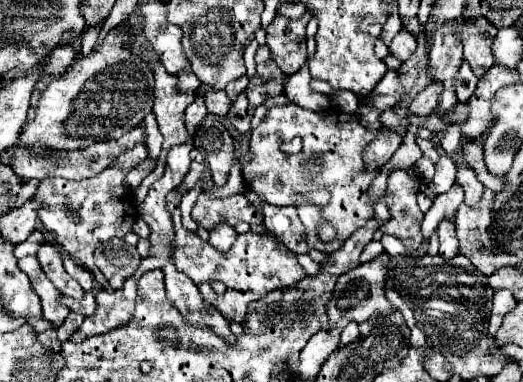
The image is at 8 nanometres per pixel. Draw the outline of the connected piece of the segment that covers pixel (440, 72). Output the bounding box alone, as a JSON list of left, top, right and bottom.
[430,23,462,125]

